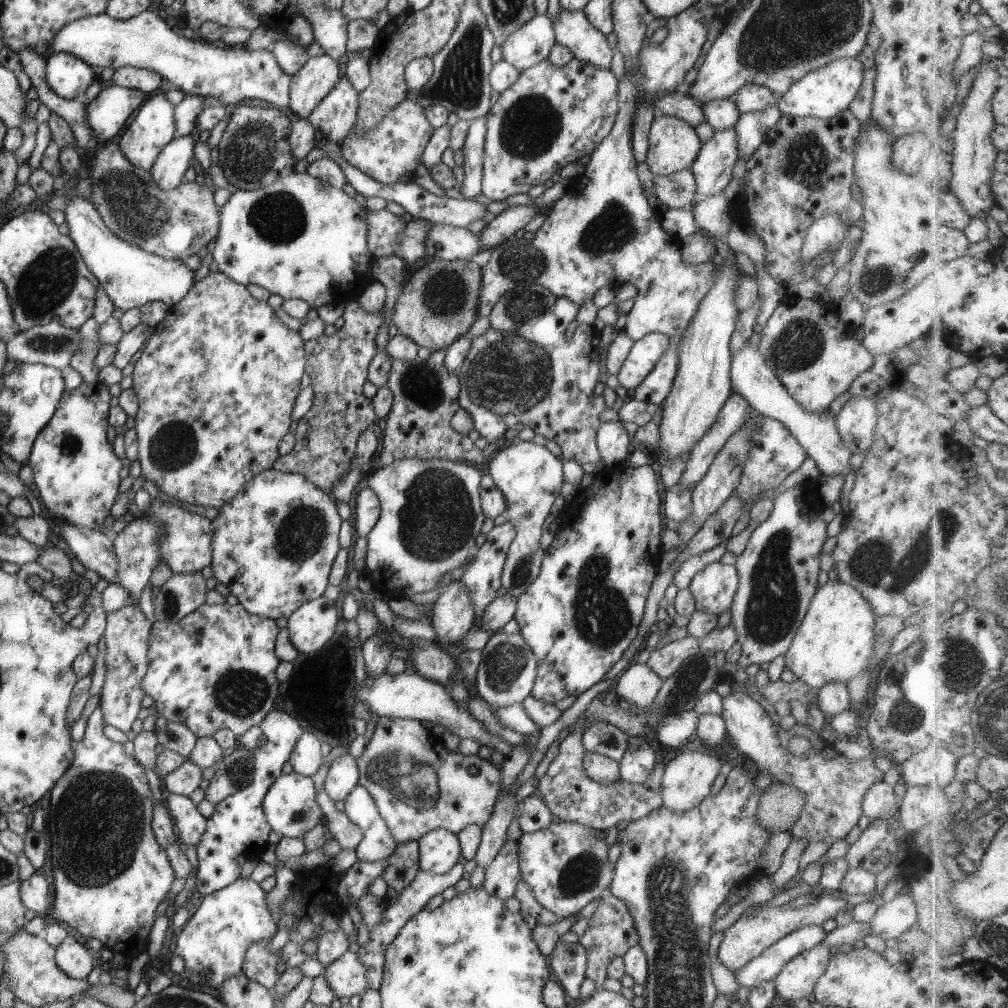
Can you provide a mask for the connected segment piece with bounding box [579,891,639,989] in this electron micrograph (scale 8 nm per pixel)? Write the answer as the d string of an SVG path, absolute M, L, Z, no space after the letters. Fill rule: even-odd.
M609 891L604 900L601 900L598 909L588 919L588 929L579 939L579 944L587 953L585 979L594 982L597 989L603 989L604 982L608 978L607 967L610 960L616 956L622 957L631 947L638 945L639 935L626 904L623 904L622 900L614 897Z

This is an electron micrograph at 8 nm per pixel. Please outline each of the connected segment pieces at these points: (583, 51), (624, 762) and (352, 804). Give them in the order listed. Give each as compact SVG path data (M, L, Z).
M561 10L553 22L553 30L556 43L570 48L572 55L582 63L612 69L617 51L612 49L607 37L590 24L583 11Z
M651 747L629 748L619 763L621 780L634 785L646 783L656 767L657 755Z
M357 785L344 800L345 814L347 818L362 830L362 841L355 849L359 860L375 862L390 857L398 844L392 839L386 827L385 821L380 816L374 800L369 796L366 788Z

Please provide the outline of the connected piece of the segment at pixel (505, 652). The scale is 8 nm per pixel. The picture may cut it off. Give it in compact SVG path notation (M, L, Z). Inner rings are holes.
M520 633L494 634L482 650L482 660L476 676L477 694L488 705L510 707L522 704L531 695L531 688L537 674L537 661L530 646Z

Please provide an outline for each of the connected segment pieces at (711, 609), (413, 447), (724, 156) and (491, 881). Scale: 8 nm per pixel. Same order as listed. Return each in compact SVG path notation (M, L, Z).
M720 561L714 562L700 570L692 582L690 582L690 593L695 601L695 610L719 617L731 608L734 596L739 588L739 575L735 566L724 565Z
M439 349L426 362L419 358L414 361L394 359L386 384L393 393L393 406L386 418L382 438L381 467L403 457L462 460L462 463L470 464L485 462L483 450L476 448L475 442L467 435L452 429L452 416L461 408L458 403L461 385L457 376L458 370L451 372L445 368L445 354L446 351Z
M735 128L714 131L714 136L703 144L698 157L690 167L695 177L697 199L722 193L733 178L732 171L737 160Z
M506 840L496 857L485 869L483 888L503 902L514 897L521 882L519 840Z

